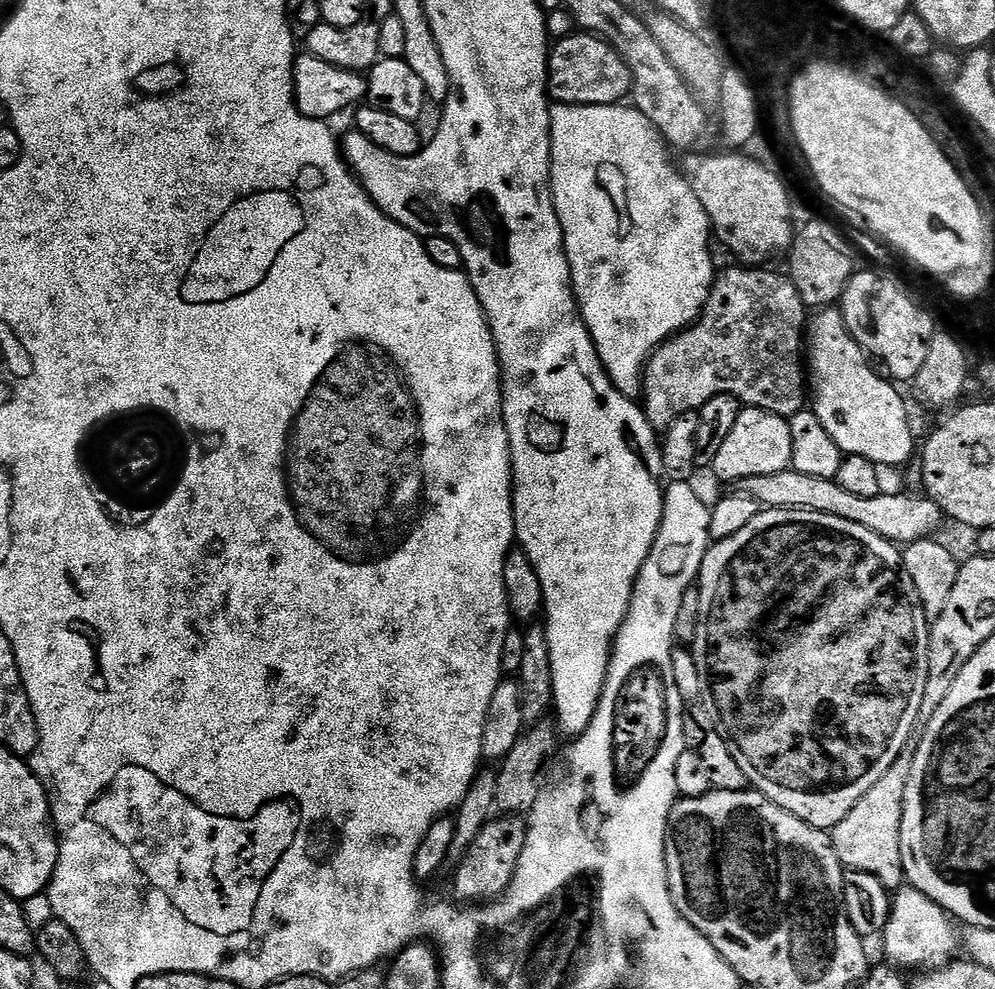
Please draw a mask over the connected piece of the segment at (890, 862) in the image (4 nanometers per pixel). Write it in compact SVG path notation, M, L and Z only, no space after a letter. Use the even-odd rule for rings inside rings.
M908 743L902 750L902 754L898 754L898 758L894 758L894 766L890 766L890 770L886 770L886 774L882 774L882 778L878 778L878 782L874 782L874 786L870 786L870 790L866 790L866 794L862 794L862 798L858 798L854 810L850 810L850 814L846 814L846 818L842 818L842 822L838 822L830 830L832 849L834 854L838 854L840 863L844 865L845 869L870 874L874 878L878 878L878 882L882 882L882 886L889 890L899 889L906 880L902 866L900 827L902 826L902 810L906 798L906 782L910 778L915 753L916 744Z

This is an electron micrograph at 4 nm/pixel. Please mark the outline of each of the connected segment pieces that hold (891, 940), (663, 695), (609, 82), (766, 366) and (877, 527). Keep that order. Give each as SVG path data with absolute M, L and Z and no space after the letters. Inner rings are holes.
M911 886L901 887L895 893L892 913L882 933L884 952L893 960L889 961L901 969L931 970L943 968L957 955L958 932L956 936L955 927L957 928L957 925L949 919L944 909L940 908L930 898L926 898L926 894L922 894L918 889Z
M671 660L636 664L636 668L620 680L620 692L616 692L616 704L612 704L612 740L668 740L668 732L672 729L668 691L673 683Z
M569 34L551 45L548 57L548 95L556 104L585 104L602 106L619 104L632 90L632 75L628 63L612 48L612 45L595 34Z
M736 266L740 268L728 268L719 273L716 279L712 281L712 289L706 298L706 306L700 311L700 318L696 323L677 332L669 340L660 344L653 352L648 363L644 365L644 379L642 381L642 407L644 416L650 422L650 426L656 429L657 433L667 432L668 427L678 418L687 412L697 411L710 398L718 394L730 394L740 400L741 405L749 408L761 408L767 412L773 412L779 416L790 418L794 414L805 411L806 408L806 368L802 363L800 365L800 343L804 344L806 340L806 309L794 282L783 271L767 272L764 266Z
M791 466L778 474L758 474L754 478L741 480L738 488L743 495L757 500L761 509L781 508L782 510L806 510L814 514L834 514L834 518L846 518L846 522L858 522L858 526L866 526L866 530L874 530L874 534L886 538L891 544L897 546L935 537L940 523L945 523L946 520L940 507L928 499L927 495L881 494L874 498L858 498L842 490L842 486L838 486L835 480L814 478L810 474L798 474Z

